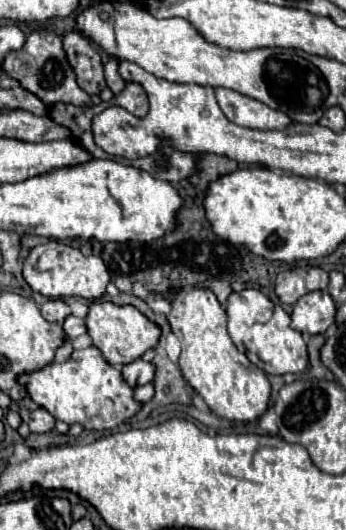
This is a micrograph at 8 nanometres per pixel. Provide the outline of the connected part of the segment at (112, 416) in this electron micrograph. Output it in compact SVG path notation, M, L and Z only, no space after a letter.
M96 347L74 349L68 361L48 363L38 371L20 375L18 381L36 405L68 425L80 423L86 429L114 429L142 407L132 399L132 389L124 383L120 371L106 363Z

